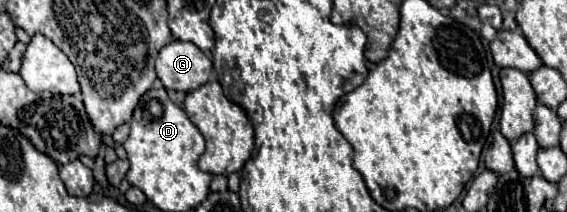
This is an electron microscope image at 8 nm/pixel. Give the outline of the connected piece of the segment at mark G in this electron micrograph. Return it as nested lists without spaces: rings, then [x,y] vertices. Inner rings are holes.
[[[174,40],[160,50],[156,74],[168,90],[190,92],[212,78],[212,60],[198,46]]]

